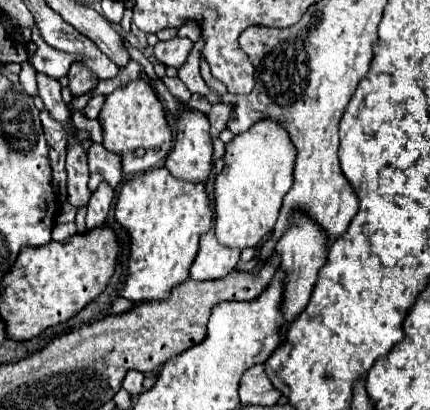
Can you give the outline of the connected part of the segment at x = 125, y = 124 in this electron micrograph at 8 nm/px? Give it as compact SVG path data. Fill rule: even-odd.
M136 78L124 86L116 88L112 94L108 94L106 102L98 114L98 120L100 120L102 132L104 132L102 144L110 152L116 152L122 156L122 170L126 176L136 176L140 172L154 168L168 156L168 152L172 148L172 128L166 120L164 106L160 104L154 88L142 78ZM136 148L146 150L142 158L134 156Z

